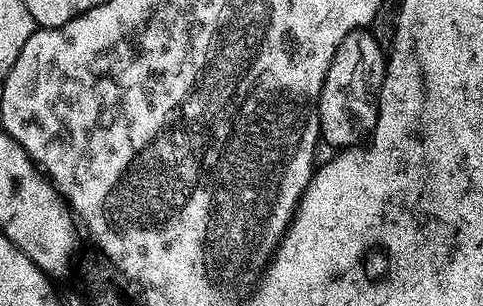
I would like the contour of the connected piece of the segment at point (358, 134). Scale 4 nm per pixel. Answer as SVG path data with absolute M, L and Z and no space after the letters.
M366 28L355 29L345 39L341 39L341 47L333 55L329 63L329 71L325 75L325 83L319 96L319 136L322 140L336 147L355 147L360 144L363 136L370 134L379 118L379 103L385 89L387 62L385 49L377 43L374 32Z

